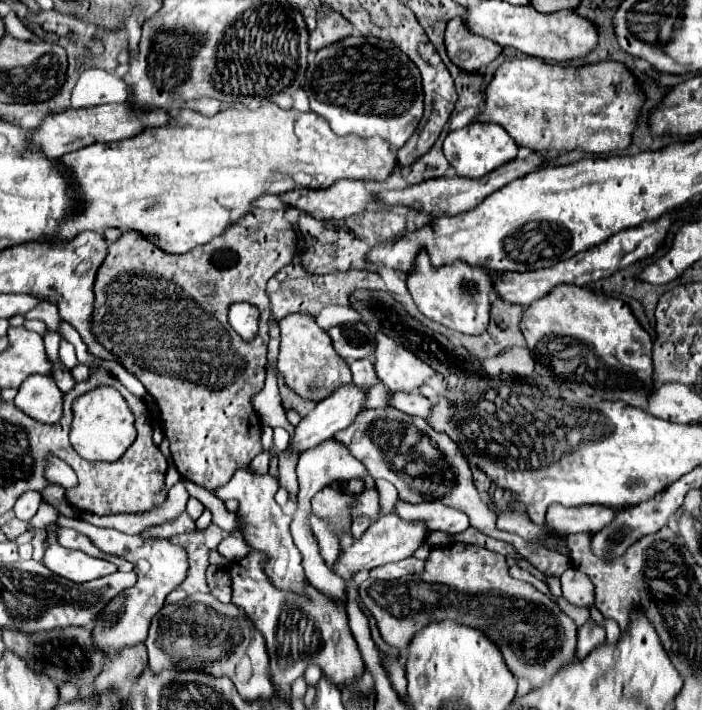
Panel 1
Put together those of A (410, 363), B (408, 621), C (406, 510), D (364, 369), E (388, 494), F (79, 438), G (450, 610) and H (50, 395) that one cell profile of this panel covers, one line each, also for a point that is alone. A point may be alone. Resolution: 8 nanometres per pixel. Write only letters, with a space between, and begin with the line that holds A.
A
B G
C
D
E
F
H

